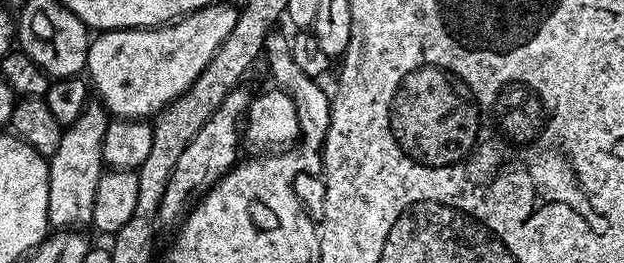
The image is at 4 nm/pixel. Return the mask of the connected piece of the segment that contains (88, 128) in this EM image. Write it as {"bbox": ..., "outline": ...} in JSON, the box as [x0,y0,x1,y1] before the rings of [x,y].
{"bbox":[47,101,111,229],"outline":[[[89,101],[79,113],[78,119],[67,128],[64,128],[59,141],[59,149],[48,156],[49,188],[47,189],[47,217],[49,226],[53,229],[85,229],[93,222],[95,209],[95,189],[99,189],[99,181],[103,174],[103,137],[107,133],[111,116],[100,102]]]}

